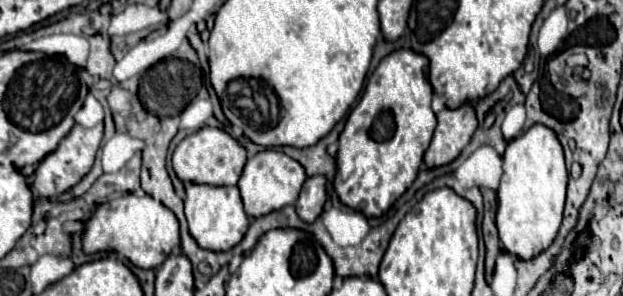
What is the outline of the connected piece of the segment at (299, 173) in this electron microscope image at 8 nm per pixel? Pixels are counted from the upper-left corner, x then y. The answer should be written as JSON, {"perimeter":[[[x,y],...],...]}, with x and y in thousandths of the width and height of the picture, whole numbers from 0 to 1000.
{"perimeter":[[[425,503],[419,517],[413,517],[409,530],[403,530],[393,551],[393,571],[387,584],[387,605],[380,618],[384,645],[387,645],[387,672],[390,672],[390,699],[400,740],[413,740],[422,726],[432,726],[457,693],[470,693],[480,666],[483,625],[493,605],[490,571],[483,551],[477,551],[474,537],[461,530],[451,510],[441,503]]]}

